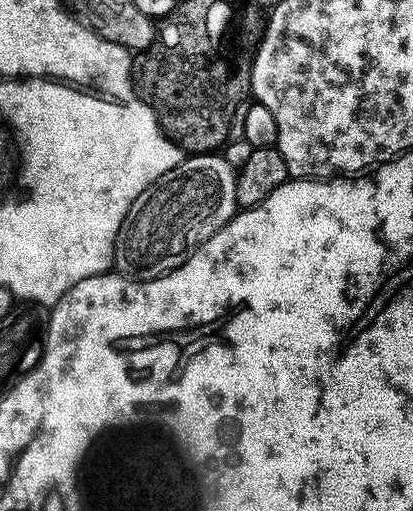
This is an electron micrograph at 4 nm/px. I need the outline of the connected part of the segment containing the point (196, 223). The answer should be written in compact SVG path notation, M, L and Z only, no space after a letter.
M218 153L184 157L172 170L165 172L165 176L158 178L148 190L141 192L137 200L133 200L119 230L119 239L115 241L114 269L128 278L146 280L158 278L159 275L168 274L182 266L192 250L196 250L202 242L212 238L226 222L235 217L235 175L233 167Z

